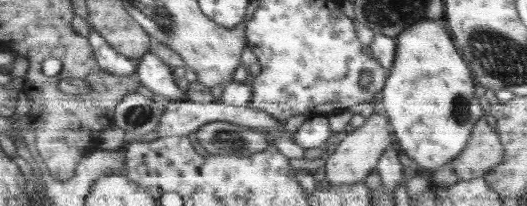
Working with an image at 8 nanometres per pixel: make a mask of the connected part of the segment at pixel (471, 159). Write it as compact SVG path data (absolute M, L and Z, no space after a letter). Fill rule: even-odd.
M479 121L463 154L451 161L451 168L458 178L468 181L485 177L489 170L502 164L505 158L505 147L501 136L491 122Z

